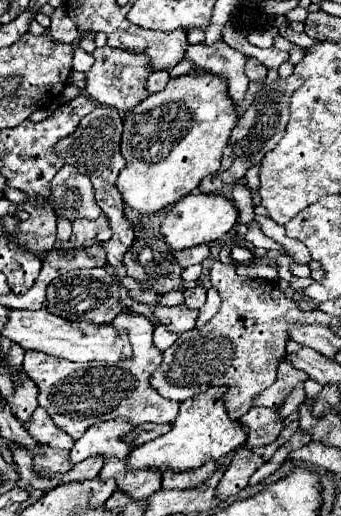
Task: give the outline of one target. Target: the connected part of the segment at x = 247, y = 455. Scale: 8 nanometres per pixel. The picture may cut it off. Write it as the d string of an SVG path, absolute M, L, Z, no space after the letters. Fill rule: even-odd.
M292 420L288 426L284 426L284 430L280 432L280 436L276 438L276 442L256 448L256 450L248 450L248 448L240 448L234 458L230 460L228 468L224 470L222 480L218 482L214 496L218 500L228 500L230 496L238 494L240 490L246 488L250 476L254 474L256 468L260 468L264 462L268 462L272 458L272 454L278 450L278 446L282 446L286 440L290 440L290 436L298 430L298 420Z

